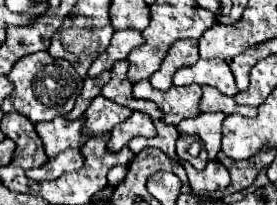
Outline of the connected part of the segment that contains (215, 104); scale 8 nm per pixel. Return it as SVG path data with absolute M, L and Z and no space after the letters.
M202 86L202 98L200 98L200 112L224 112L224 114L242 114L248 118L254 118L258 114L252 106L240 106L232 98L222 96L216 88Z

